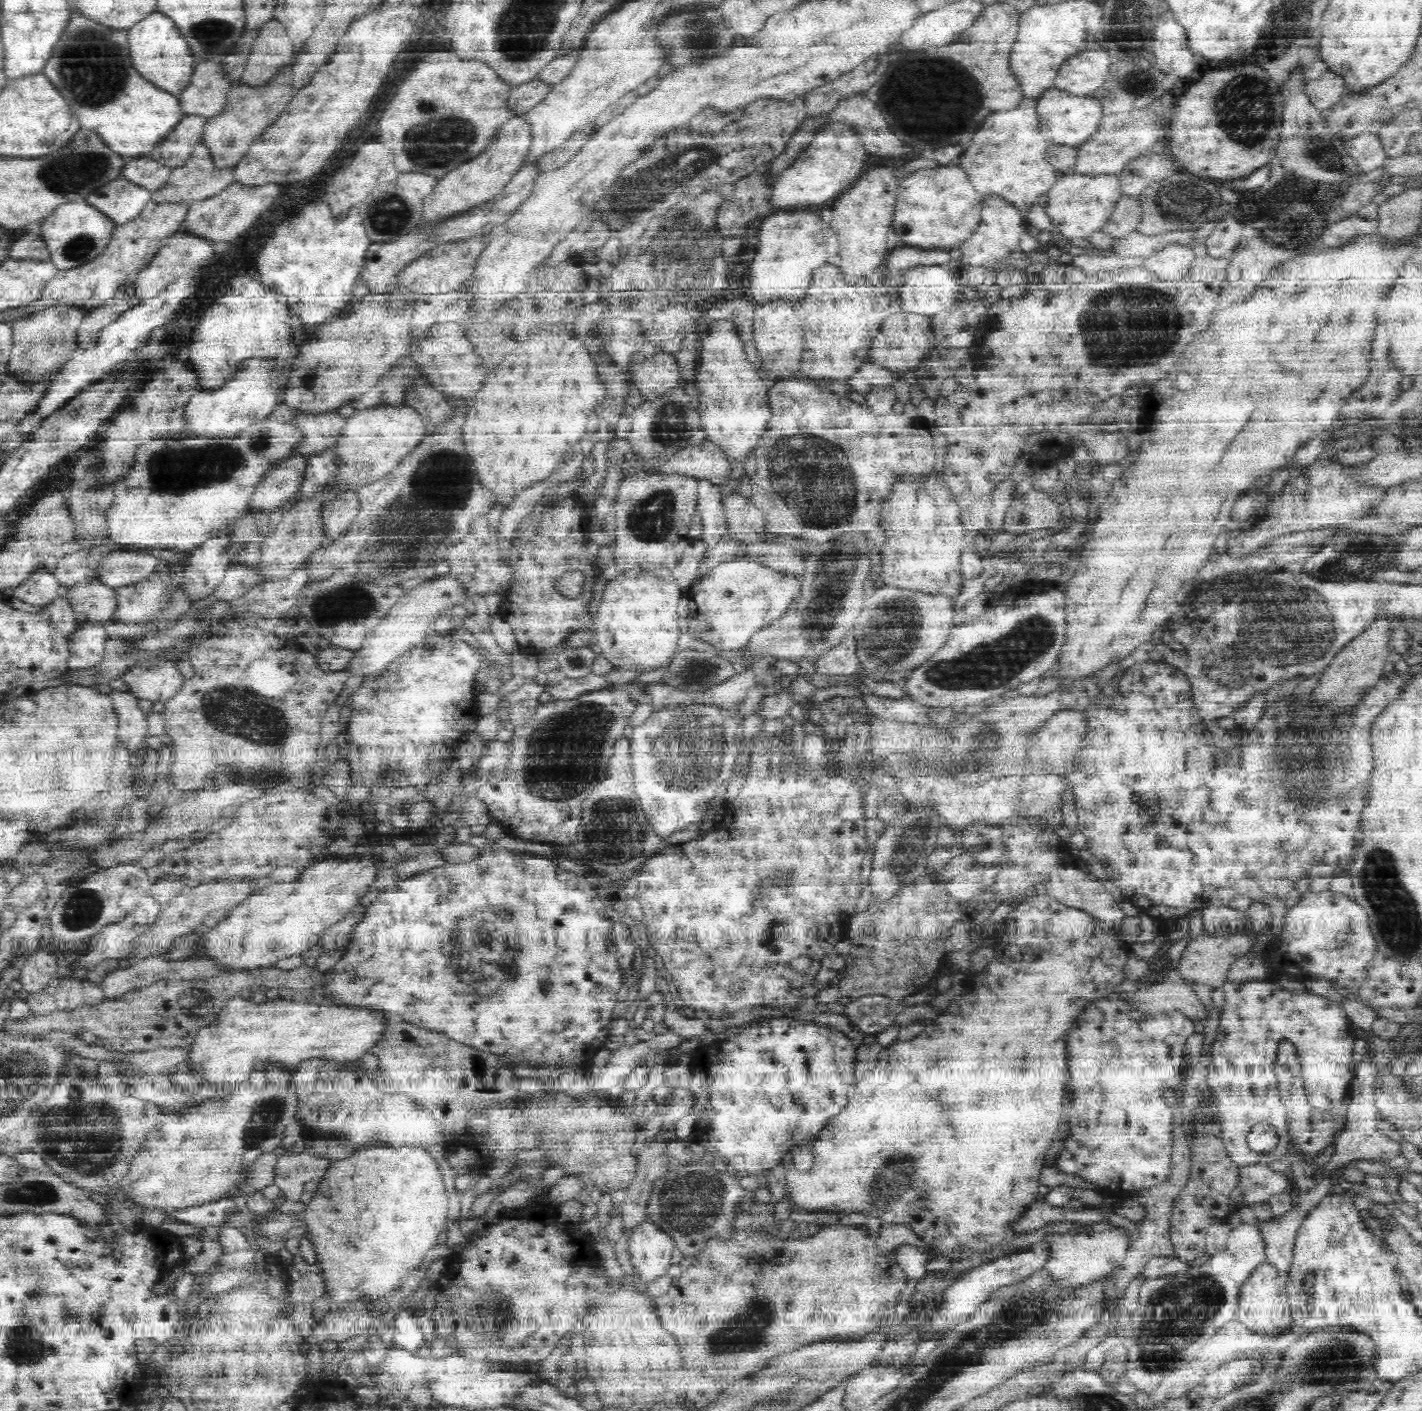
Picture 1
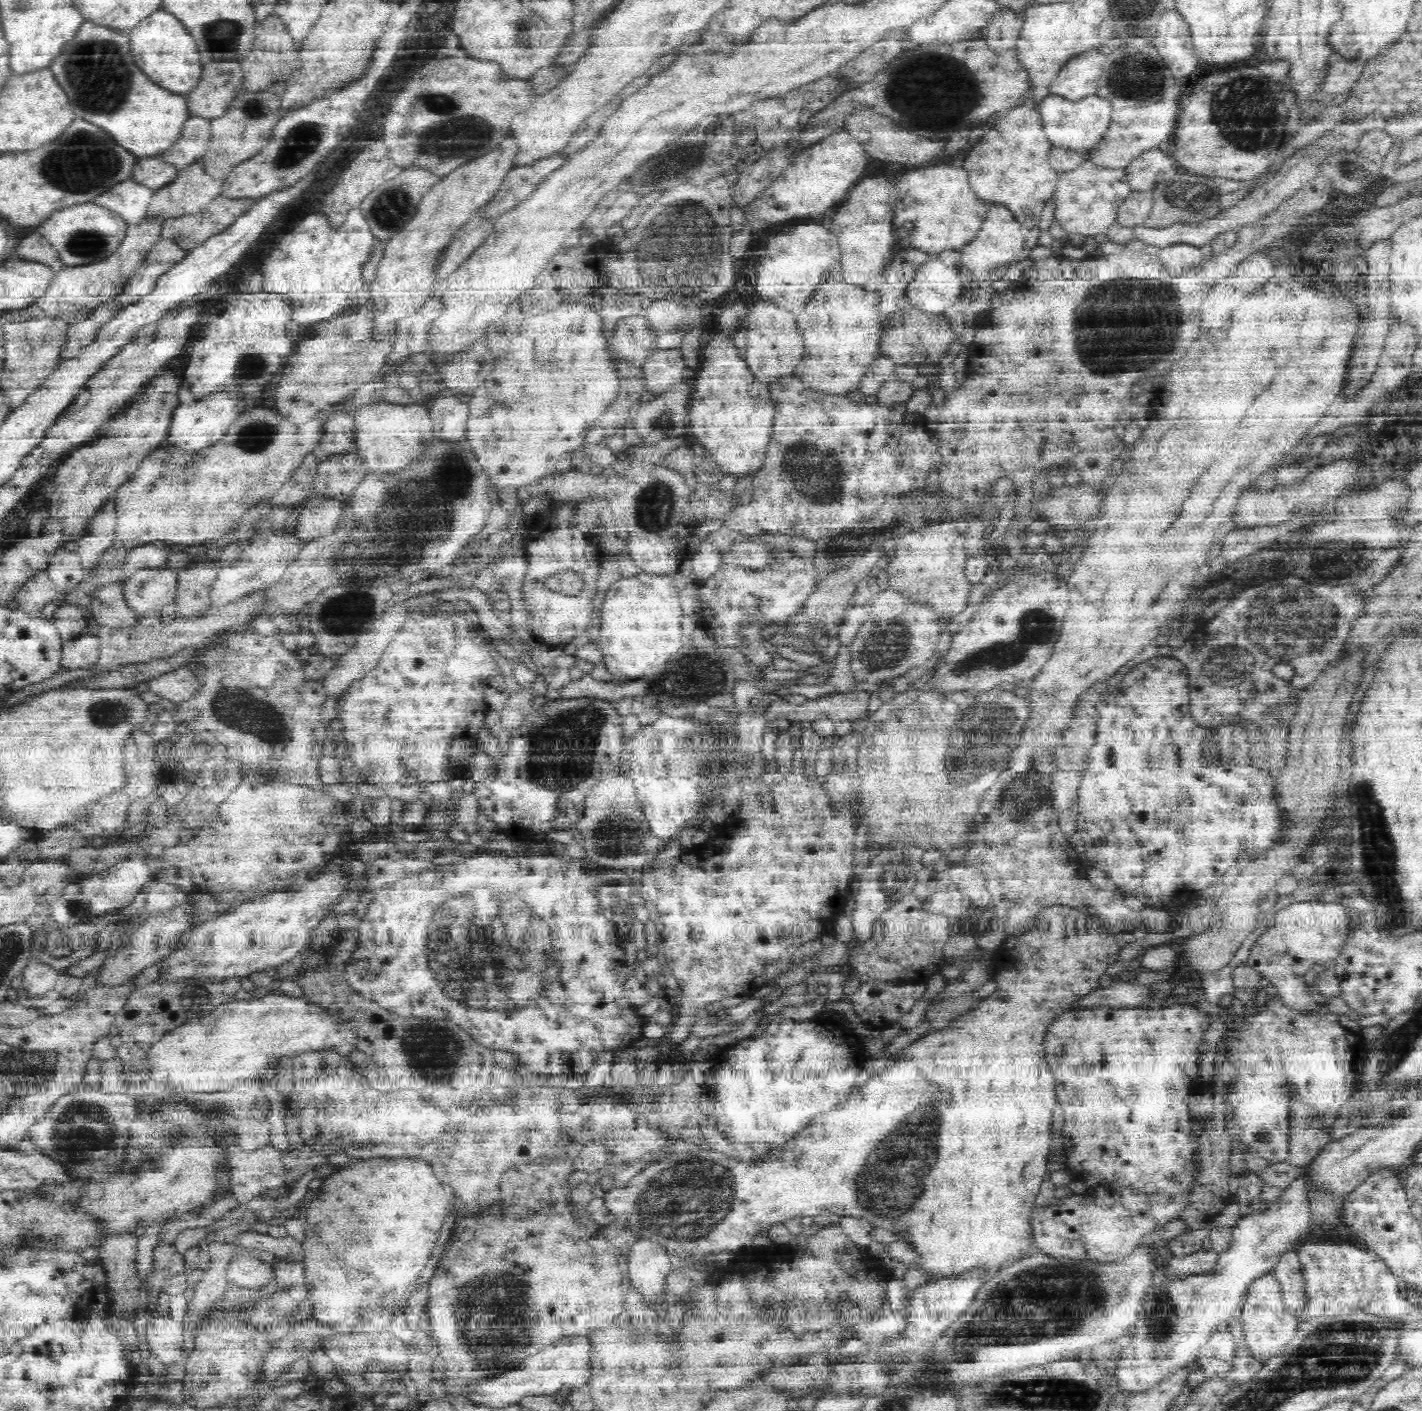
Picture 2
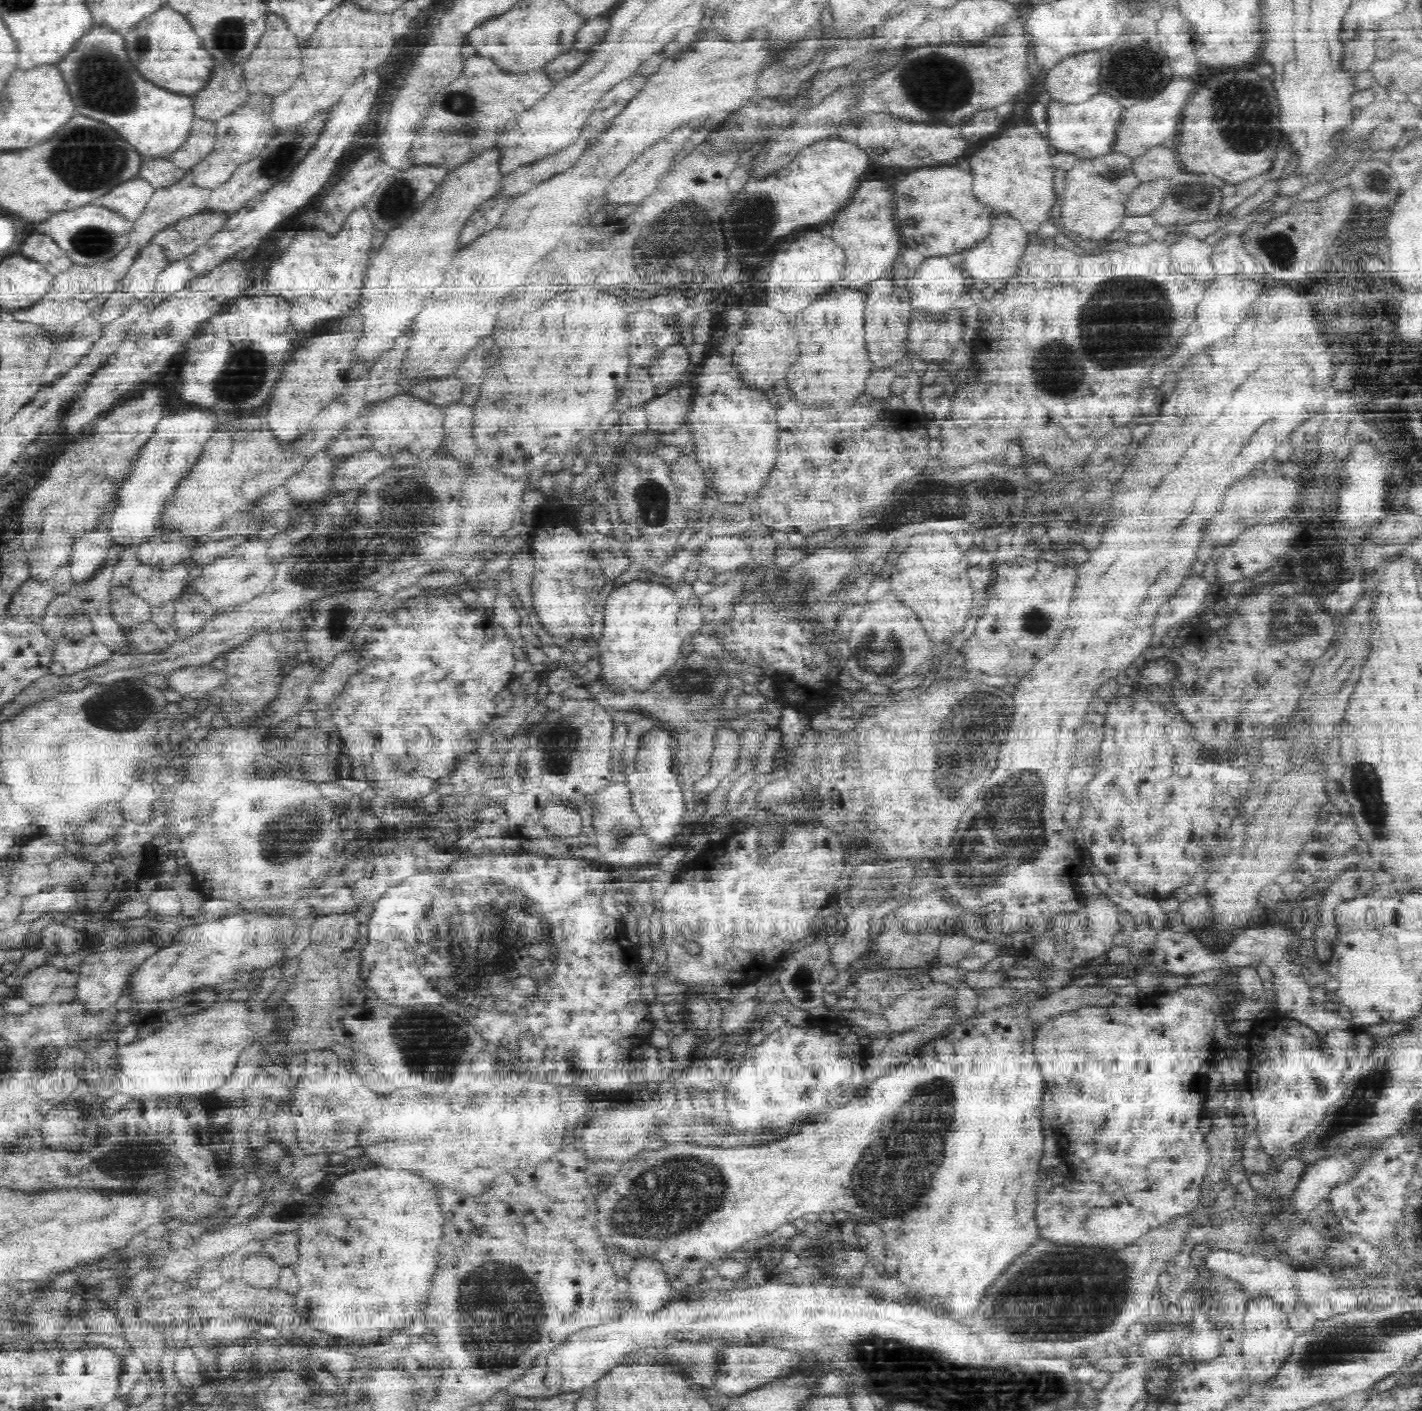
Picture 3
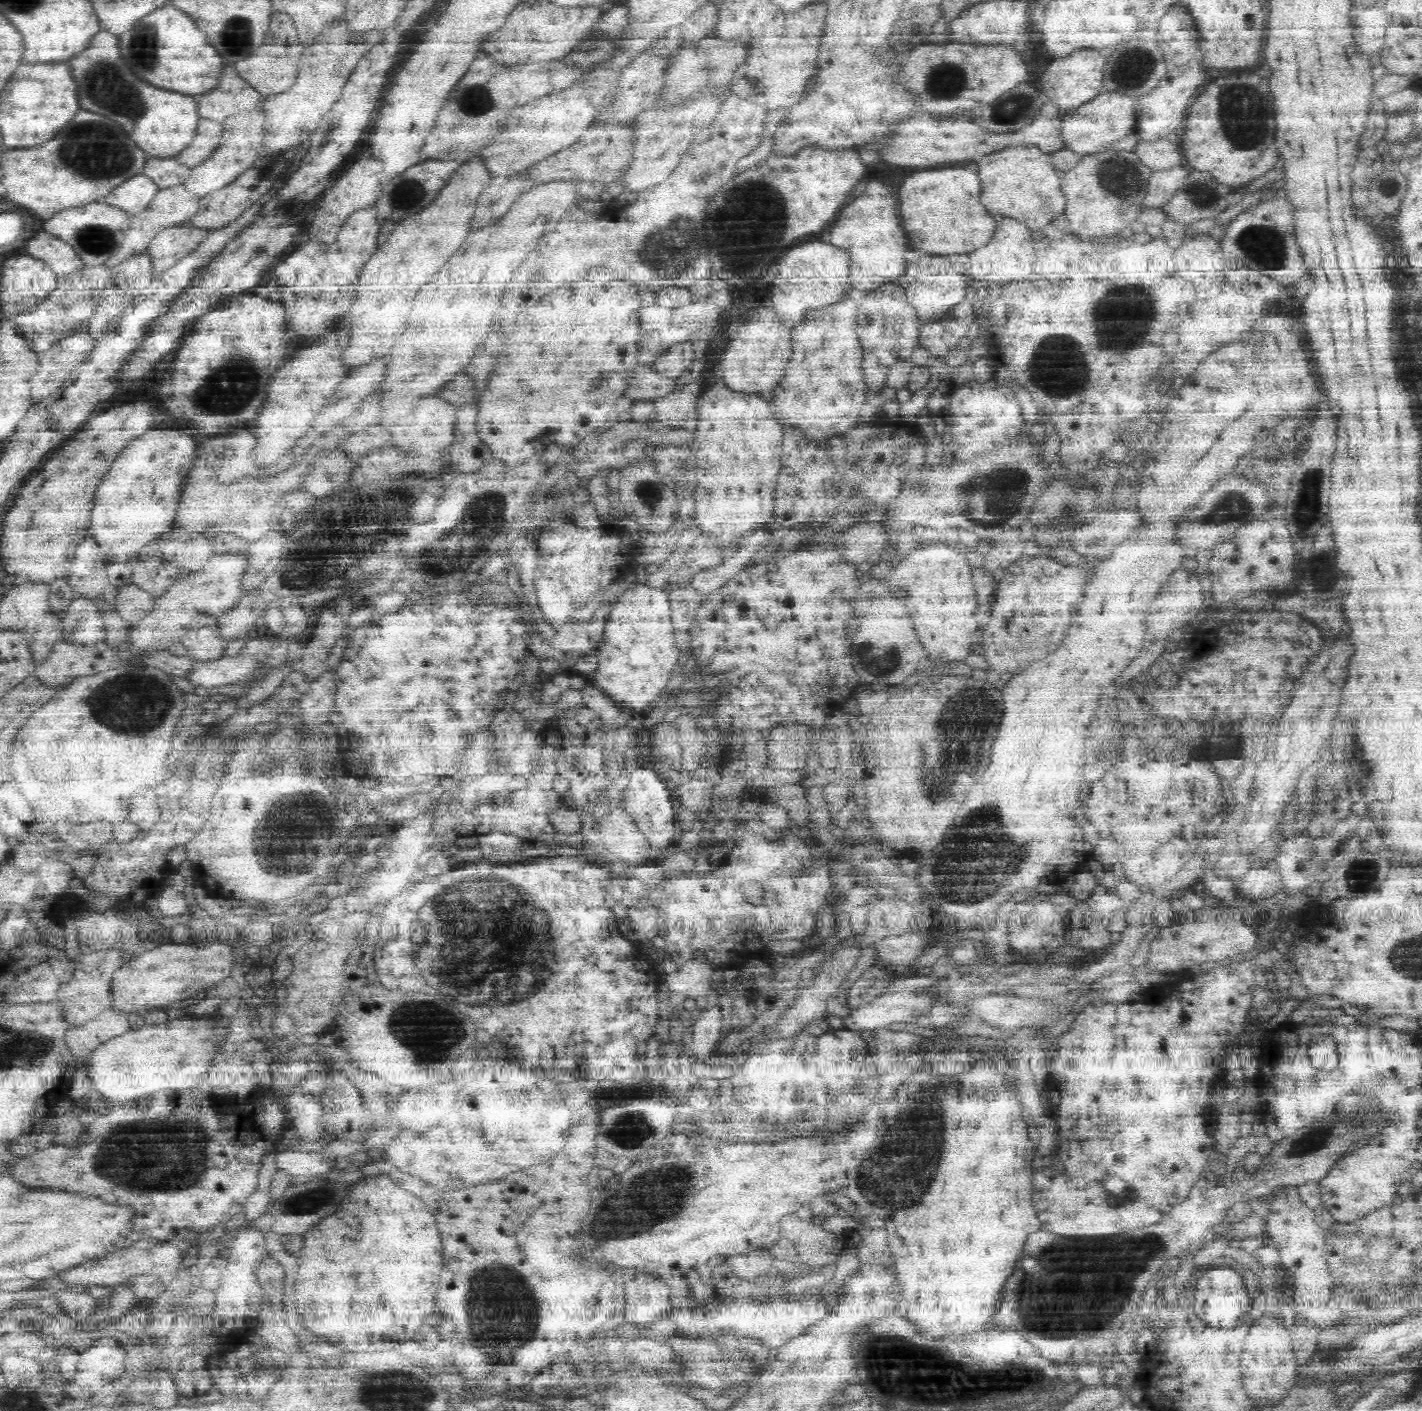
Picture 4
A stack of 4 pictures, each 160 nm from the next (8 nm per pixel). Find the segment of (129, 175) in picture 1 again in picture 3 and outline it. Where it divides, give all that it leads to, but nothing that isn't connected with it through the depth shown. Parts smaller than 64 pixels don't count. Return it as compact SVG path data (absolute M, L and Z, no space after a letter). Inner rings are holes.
M158 157L156 160L144 162L141 166L139 178L147 180L155 189L169 187L180 182L189 173L188 170L180 168L171 158Z

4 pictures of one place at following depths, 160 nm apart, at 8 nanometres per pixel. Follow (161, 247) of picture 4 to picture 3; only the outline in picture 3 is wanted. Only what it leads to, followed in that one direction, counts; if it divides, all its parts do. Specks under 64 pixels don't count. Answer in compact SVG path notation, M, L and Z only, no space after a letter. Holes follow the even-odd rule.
M198 213L157 232L151 243L162 247L168 266L190 256L199 246L206 244L224 226L227 219L226 215Z

